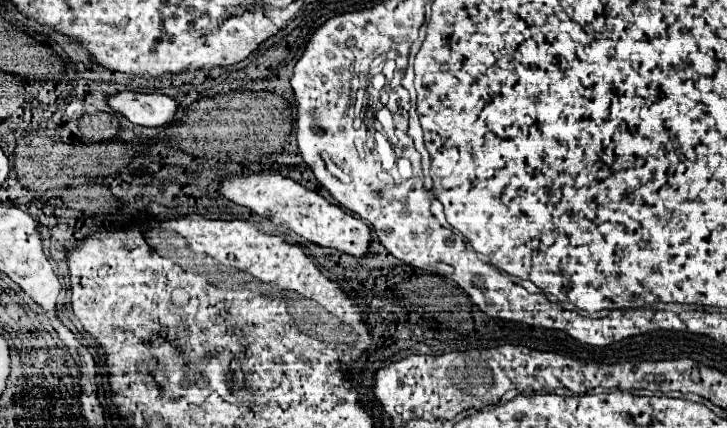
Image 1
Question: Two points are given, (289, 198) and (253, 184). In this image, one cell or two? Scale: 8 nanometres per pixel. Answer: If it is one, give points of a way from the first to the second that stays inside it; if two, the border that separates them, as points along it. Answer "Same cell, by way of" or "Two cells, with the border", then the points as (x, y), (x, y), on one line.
Same cell, by way of (261, 180)

